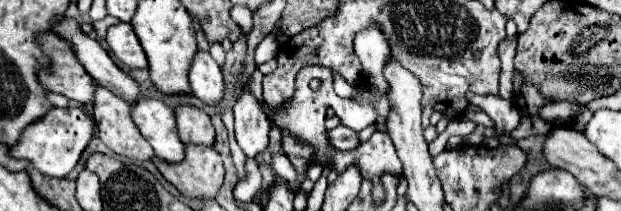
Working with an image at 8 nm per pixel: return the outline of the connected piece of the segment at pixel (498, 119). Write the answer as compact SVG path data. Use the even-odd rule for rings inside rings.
M473 96L471 100L495 122L497 132L511 132L513 128L517 128L519 110L511 100L503 100L501 96Z

